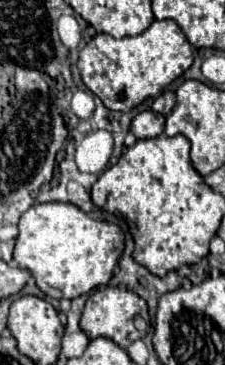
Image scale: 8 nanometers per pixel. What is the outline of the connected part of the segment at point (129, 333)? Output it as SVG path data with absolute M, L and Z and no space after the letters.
M101 287L97 291L93 291L85 303L83 315L81 315L81 329L89 339L97 339L97 337L107 337L113 339L119 347L127 349L133 341L141 339L143 335L135 329L135 315L143 315L145 319L149 319L147 315L147 303L135 295L133 291L127 289L117 289L117 287Z

